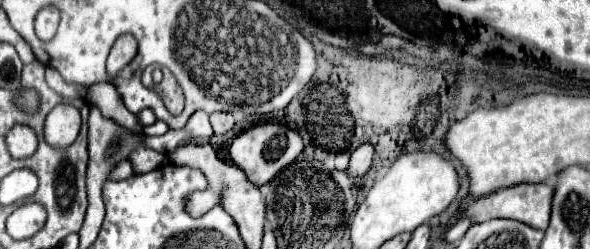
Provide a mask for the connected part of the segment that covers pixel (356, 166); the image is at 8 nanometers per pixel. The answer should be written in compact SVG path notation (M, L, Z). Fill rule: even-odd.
M365 142L361 144L357 150L351 152L351 162L349 162L349 174L351 176L361 176L365 174L369 168L371 168L371 162L373 162L373 154L375 154L375 148L373 144Z

